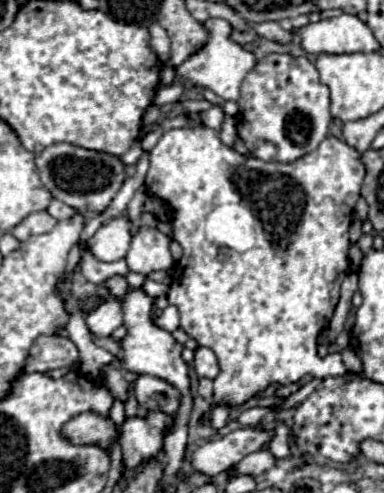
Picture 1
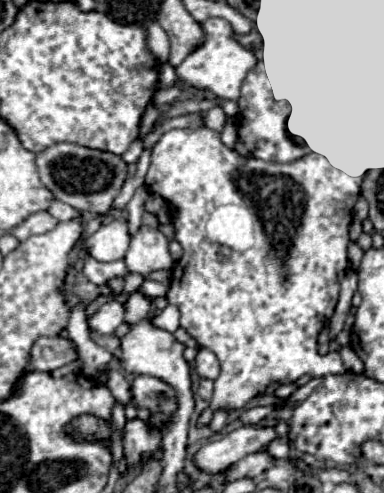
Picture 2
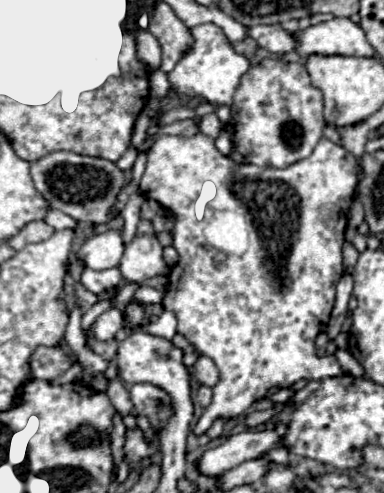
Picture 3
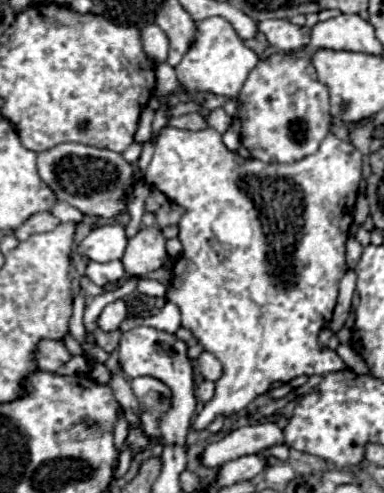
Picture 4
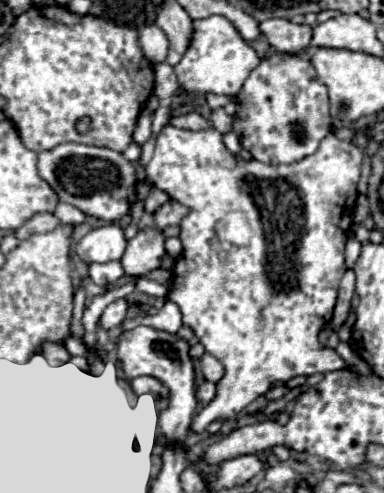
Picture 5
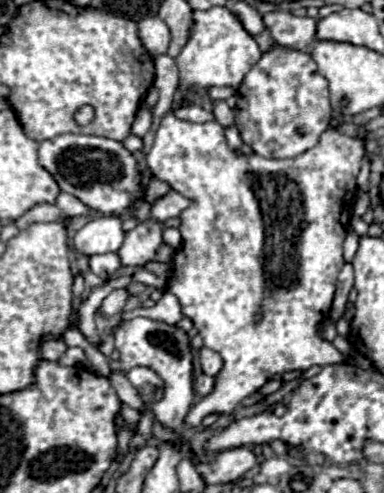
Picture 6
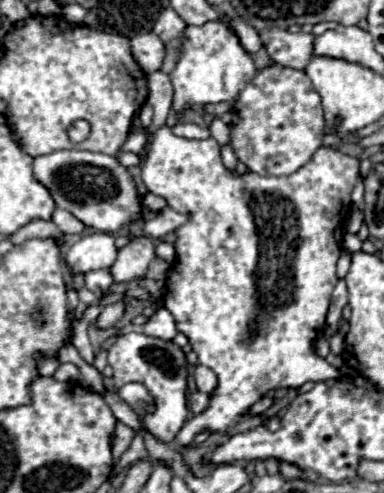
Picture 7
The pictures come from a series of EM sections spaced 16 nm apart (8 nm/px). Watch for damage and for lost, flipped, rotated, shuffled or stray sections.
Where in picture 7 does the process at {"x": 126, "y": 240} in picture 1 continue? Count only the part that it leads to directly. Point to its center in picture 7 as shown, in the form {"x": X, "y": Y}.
{"x": 95, "y": 252}

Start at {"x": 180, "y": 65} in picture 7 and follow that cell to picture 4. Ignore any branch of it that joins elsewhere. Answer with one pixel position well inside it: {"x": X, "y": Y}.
{"x": 218, "y": 63}

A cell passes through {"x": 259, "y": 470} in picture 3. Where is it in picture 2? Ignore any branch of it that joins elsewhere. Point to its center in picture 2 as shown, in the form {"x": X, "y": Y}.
{"x": 253, "y": 466}

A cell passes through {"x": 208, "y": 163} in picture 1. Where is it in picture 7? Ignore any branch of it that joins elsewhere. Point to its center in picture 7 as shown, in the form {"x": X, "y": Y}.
{"x": 257, "y": 262}

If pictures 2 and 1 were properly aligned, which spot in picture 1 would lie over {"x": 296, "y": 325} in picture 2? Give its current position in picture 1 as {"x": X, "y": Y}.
{"x": 296, "y": 325}

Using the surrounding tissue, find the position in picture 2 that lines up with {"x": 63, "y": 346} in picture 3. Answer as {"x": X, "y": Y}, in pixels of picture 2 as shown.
{"x": 66, "y": 337}

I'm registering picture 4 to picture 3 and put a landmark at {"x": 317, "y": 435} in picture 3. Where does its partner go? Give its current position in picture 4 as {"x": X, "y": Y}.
{"x": 318, "y": 431}

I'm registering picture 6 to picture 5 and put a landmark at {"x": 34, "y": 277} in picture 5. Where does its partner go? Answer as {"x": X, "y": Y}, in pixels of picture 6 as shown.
{"x": 33, "y": 267}

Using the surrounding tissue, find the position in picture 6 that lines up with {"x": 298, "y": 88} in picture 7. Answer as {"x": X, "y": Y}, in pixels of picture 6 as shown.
{"x": 304, "y": 71}

